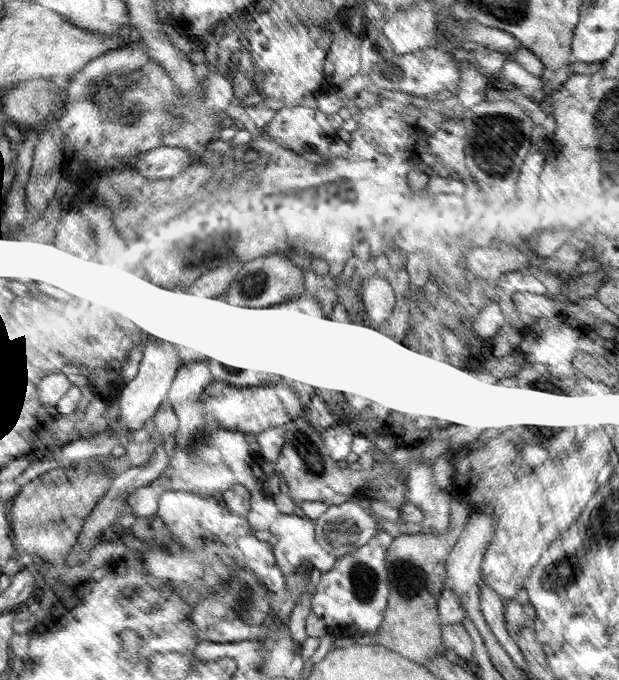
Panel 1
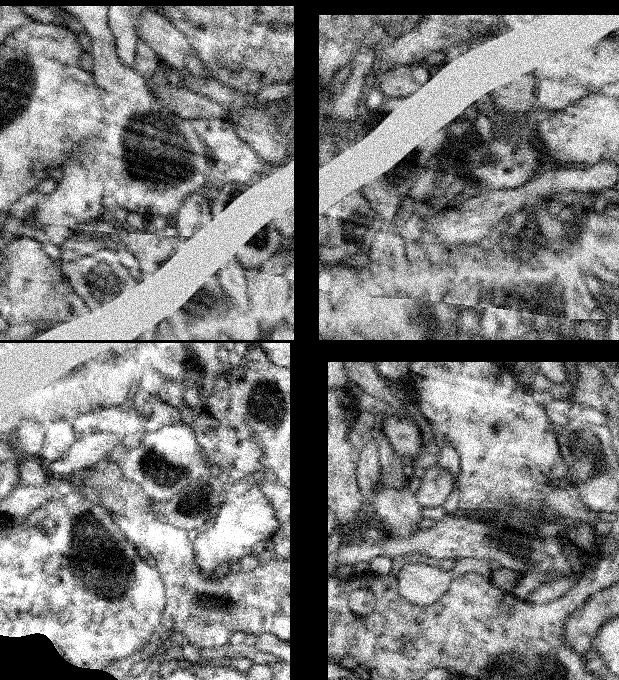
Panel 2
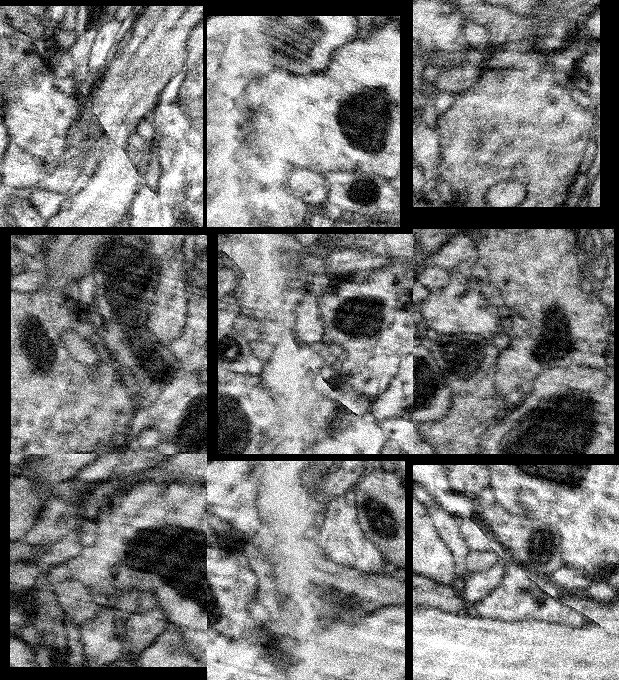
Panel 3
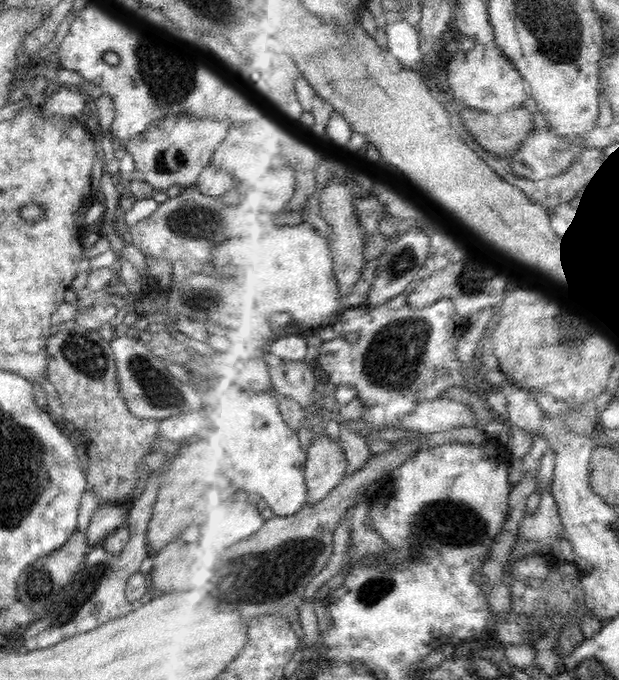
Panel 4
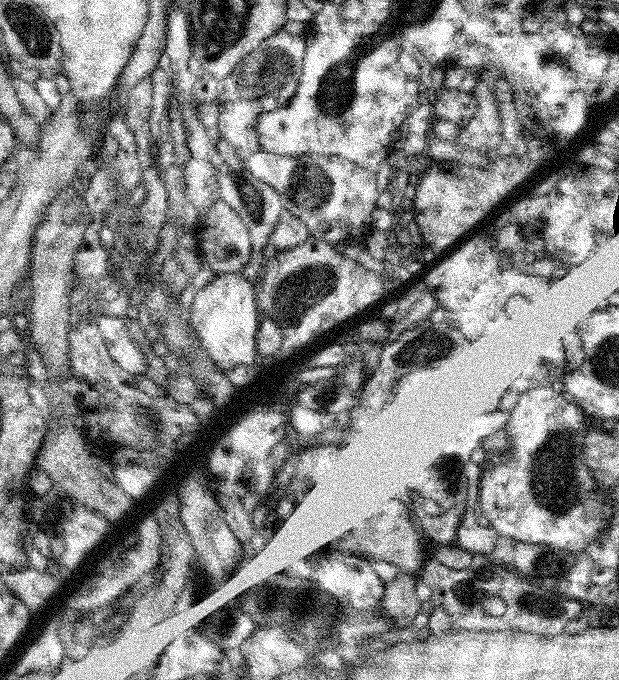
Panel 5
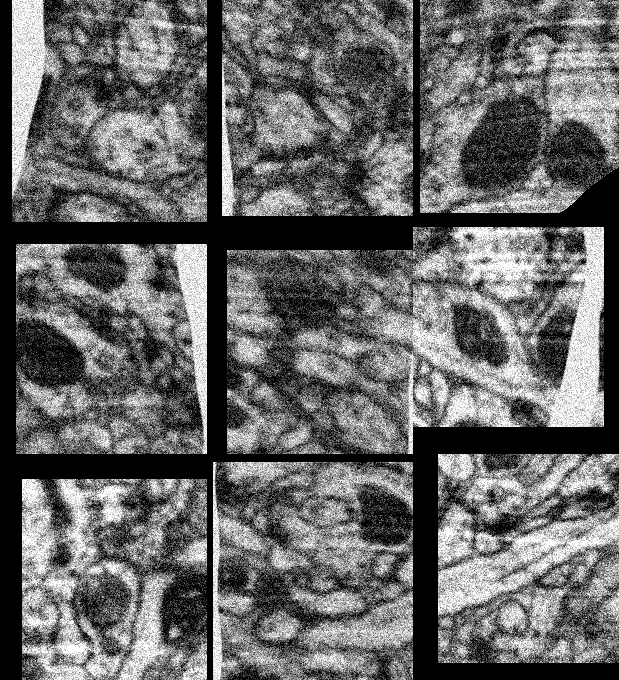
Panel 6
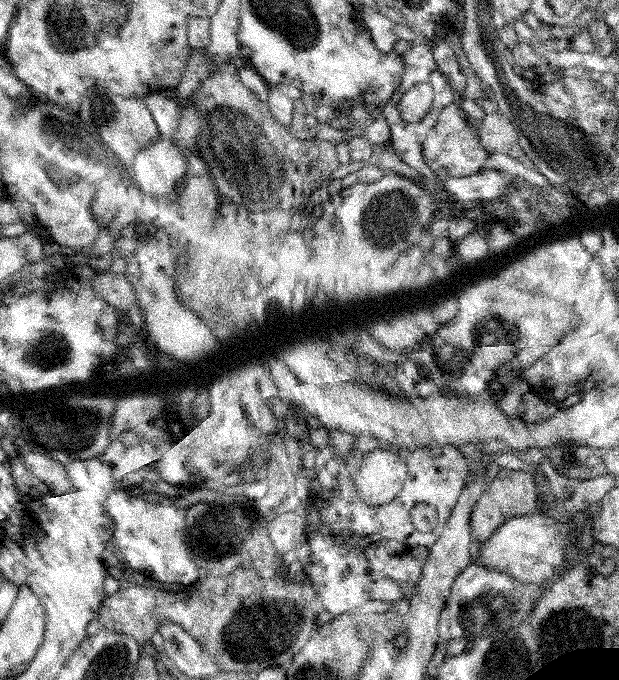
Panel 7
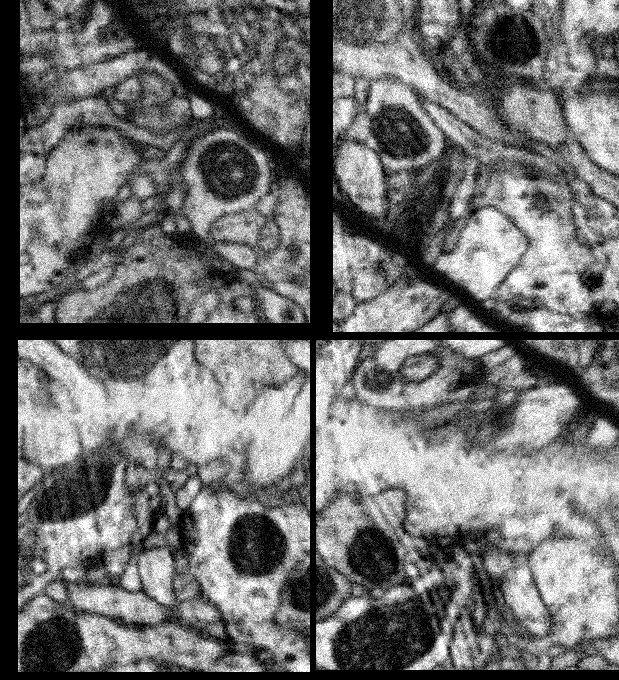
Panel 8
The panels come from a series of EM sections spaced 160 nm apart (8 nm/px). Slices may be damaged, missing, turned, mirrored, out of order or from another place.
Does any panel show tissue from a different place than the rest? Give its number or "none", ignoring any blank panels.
none

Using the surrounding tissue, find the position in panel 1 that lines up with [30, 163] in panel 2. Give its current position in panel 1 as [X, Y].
[253, 564]

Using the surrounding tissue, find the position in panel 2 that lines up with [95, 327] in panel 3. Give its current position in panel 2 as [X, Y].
[286, 87]

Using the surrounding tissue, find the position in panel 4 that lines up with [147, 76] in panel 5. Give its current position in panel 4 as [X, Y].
[297, 56]

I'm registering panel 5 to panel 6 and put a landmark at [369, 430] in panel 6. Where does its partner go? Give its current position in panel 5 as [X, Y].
[376, 520]

